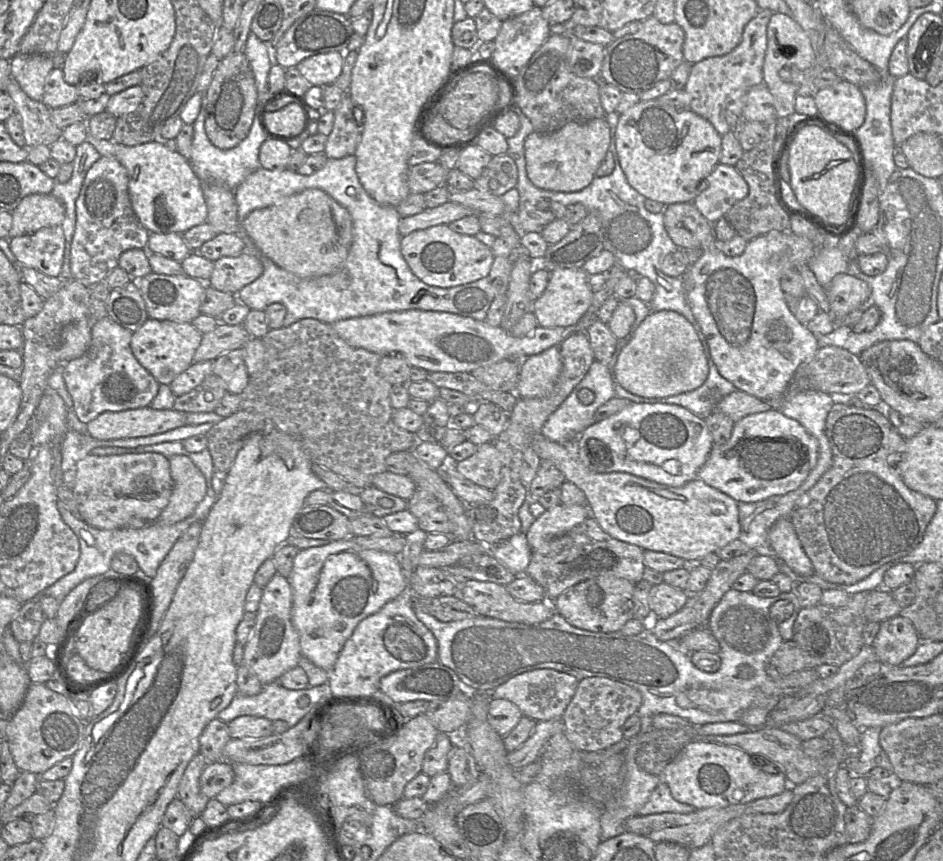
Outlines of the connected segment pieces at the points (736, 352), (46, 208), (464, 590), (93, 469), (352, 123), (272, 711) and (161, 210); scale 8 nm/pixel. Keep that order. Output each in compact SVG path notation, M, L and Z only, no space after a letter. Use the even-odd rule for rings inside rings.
M693 202L674 203L663 210L664 226L672 241L680 249L699 249L701 257L681 276L686 297L708 344L710 355L720 375L737 390L762 401L781 396L787 390L797 368L816 354L817 336L801 324L789 310L781 289L781 276L790 268L808 264L817 252L815 244L807 237L791 231L771 230L747 242L739 256L729 257L718 249L718 241L711 224L694 206Z
M32 194L26 196L11 213L9 239L32 234L41 228L61 225L65 207L52 194Z
M467 580L456 584L453 596L462 600L480 616L506 622L537 624L548 620L555 612L548 601L527 603L514 599L504 585Z
M160 453L88 454L75 467L76 479L72 491L77 502L78 518L97 529L123 528L133 517L149 523L156 521L172 494L169 459Z
M344 92L333 113L333 129L328 135L324 154L328 159L354 155L361 136L362 109L354 107L350 94Z
M301 656L298 666L305 670L310 687L302 690L289 690L275 681L264 685L262 691L254 696L244 696L237 692L231 703L218 714L217 718L228 724L237 717L248 715L263 717L272 722L283 720L289 727L295 726L318 703L332 695L327 684L329 678L327 671L316 666L304 656Z
M87 135L87 139L101 156L116 159L127 171L128 193L132 208L151 233L183 234L190 228L207 222L207 205L201 181L194 173L189 160L180 153L171 151L160 141L138 146L125 146L113 140L98 140Z

